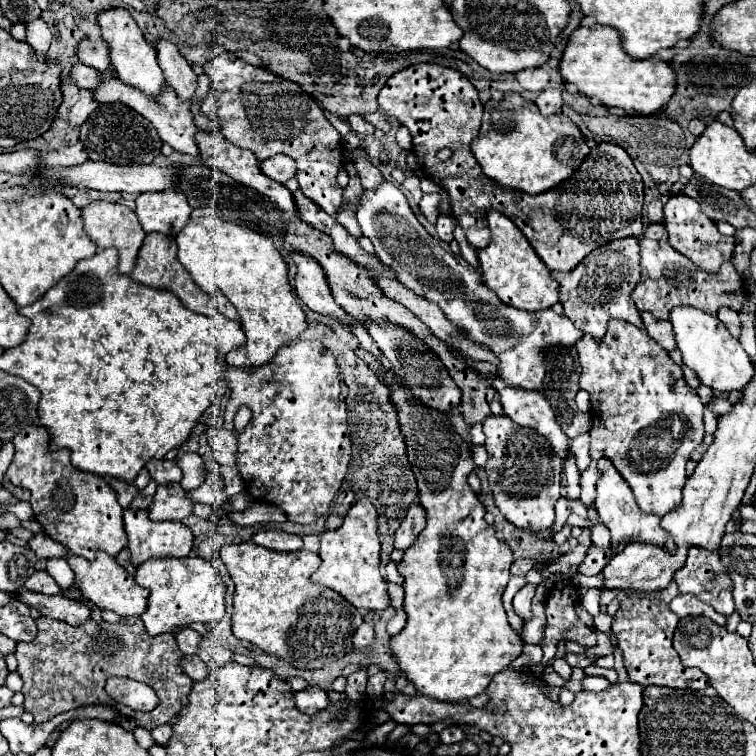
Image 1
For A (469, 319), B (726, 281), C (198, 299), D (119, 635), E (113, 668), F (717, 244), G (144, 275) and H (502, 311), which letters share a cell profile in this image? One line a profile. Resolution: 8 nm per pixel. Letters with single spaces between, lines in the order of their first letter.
A H
B
C G
D E
F

